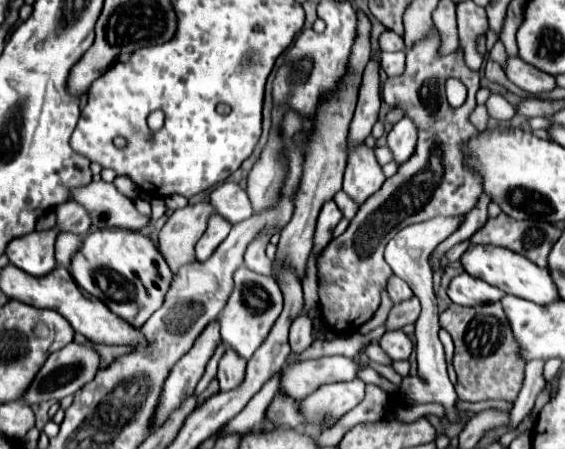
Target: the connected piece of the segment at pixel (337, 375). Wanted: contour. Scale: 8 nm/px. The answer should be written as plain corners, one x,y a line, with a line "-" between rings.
325,356
317,360
295,362
281,370
279,392
299,402
313,394
323,384
353,380
359,366
363,366
359,360
345,356

